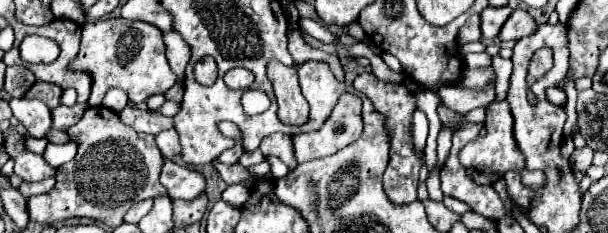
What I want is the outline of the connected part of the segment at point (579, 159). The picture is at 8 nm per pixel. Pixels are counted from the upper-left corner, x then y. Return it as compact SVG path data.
M582 148L582 150L574 150L574 154L570 156L570 164L574 170L588 170L592 166L592 148Z

